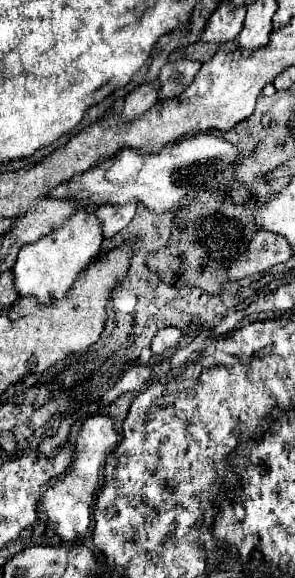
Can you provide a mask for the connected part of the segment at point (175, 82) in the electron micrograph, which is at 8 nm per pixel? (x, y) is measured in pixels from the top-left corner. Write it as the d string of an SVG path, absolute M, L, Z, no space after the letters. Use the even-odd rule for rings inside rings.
M188 59L166 63L162 67L162 71L160 71L160 83L162 83L160 97L164 99L164 97L176 97L176 95L180 95L194 81L194 77L200 71L200 65L202 63L188 61Z

